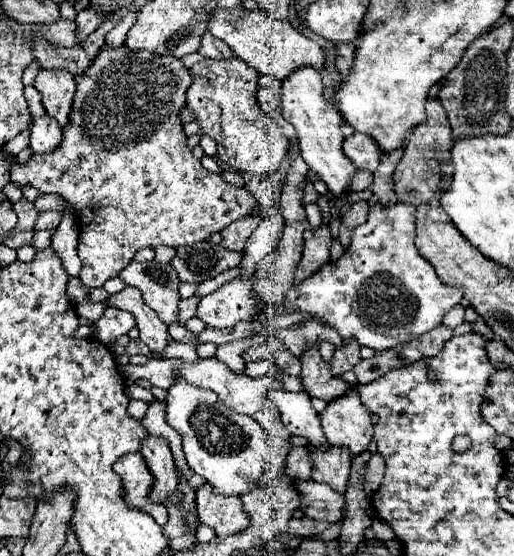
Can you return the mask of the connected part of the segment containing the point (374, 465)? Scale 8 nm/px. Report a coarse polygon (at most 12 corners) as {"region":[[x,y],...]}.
{"region":[[378,453],[367,464],[363,483],[367,496],[381,486],[384,459]]}

